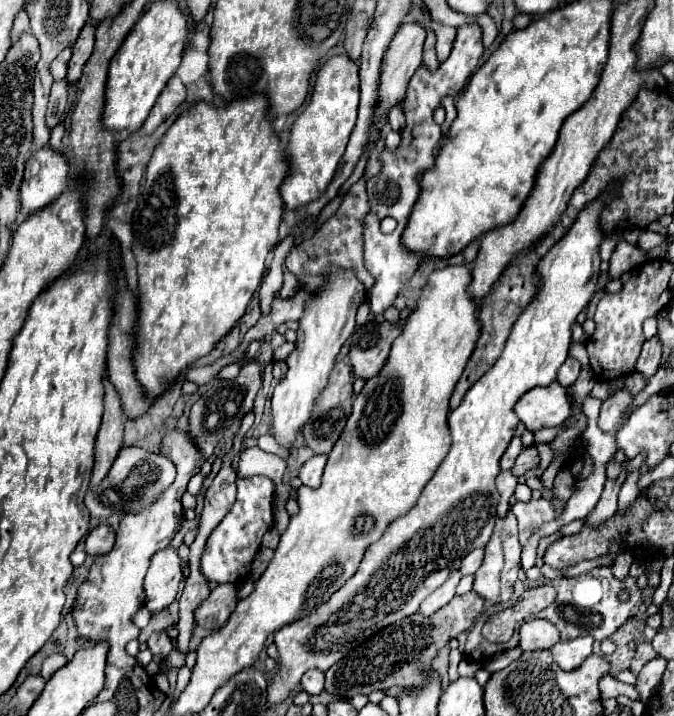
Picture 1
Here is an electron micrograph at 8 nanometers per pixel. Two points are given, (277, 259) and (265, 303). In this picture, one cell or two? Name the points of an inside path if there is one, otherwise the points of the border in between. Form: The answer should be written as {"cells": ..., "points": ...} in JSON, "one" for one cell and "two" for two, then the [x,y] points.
{"cells":"one","points":[[272,281]]}

